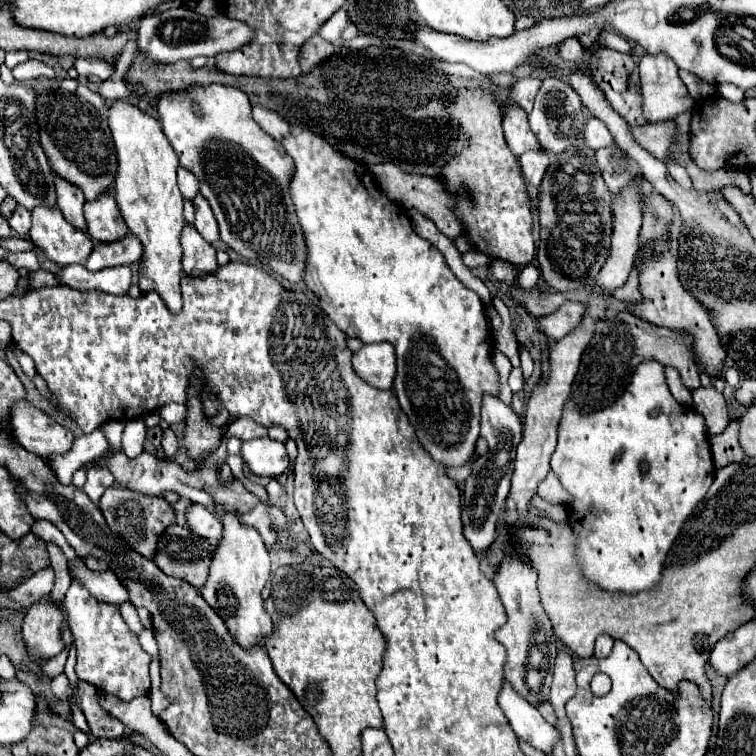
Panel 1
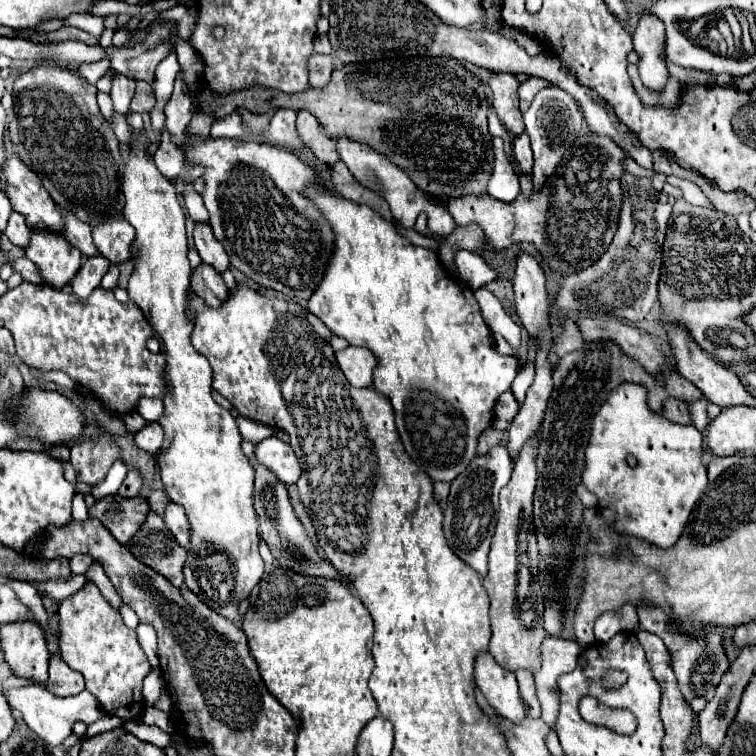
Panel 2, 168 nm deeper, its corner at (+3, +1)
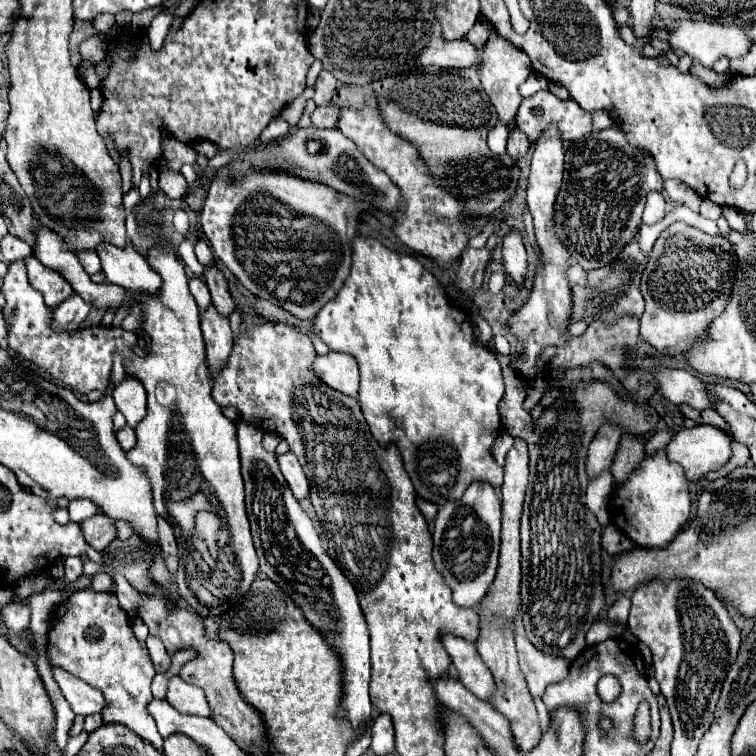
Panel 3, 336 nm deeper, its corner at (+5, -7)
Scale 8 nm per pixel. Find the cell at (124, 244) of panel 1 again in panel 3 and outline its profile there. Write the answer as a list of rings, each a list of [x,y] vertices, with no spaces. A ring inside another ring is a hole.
[[[71,294],[65,302],[61,302],[55,308],[55,328],[67,330],[67,332],[81,328],[89,310],[91,310],[91,304],[87,304],[87,300],[83,300],[79,294]]]

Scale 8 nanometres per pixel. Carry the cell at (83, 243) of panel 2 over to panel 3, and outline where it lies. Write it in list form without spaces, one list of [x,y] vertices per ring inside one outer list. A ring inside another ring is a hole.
[[[81,250],[77,256],[79,256],[81,266],[83,266],[83,268],[85,268],[89,274],[101,272],[101,262],[99,262],[97,252],[93,252],[93,250]]]

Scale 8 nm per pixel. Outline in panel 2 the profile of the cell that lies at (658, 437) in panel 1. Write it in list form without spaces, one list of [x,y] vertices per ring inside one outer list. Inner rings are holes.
[[[621,384],[595,415],[595,426],[587,445],[583,484],[599,498],[599,514],[615,532],[641,538],[653,546],[669,548],[679,540],[693,504],[707,486],[707,470],[703,466],[703,436],[691,424],[673,424],[667,418],[653,414],[647,406],[647,392],[643,386]],[[627,454],[637,458],[635,466],[627,464]]]

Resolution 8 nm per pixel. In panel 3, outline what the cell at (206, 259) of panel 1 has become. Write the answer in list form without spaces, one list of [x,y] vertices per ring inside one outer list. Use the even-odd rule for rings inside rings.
[[[211,304],[205,312],[201,312],[201,330],[203,330],[211,376],[215,376],[215,372],[225,364],[233,348],[233,334],[231,334],[229,318],[221,316],[217,308]]]

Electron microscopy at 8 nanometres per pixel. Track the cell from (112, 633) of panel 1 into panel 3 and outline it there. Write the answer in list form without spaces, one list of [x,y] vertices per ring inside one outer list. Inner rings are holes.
[[[85,588],[85,590],[75,592],[65,604],[57,606],[51,616],[51,626],[49,626],[49,652],[51,652],[53,664],[59,664],[63,670],[71,672],[73,676],[81,678],[83,682],[103,692],[105,702],[107,702],[103,710],[105,724],[123,724],[131,732],[135,732],[139,738],[143,738],[145,742],[153,744],[159,752],[163,752],[163,736],[157,732],[155,720],[147,712],[147,704],[153,698],[151,680],[155,676],[155,668],[153,668],[147,648],[141,642],[137,642],[137,638],[133,636],[131,622],[121,610],[115,596],[99,594],[99,592],[93,592],[91,588]]]

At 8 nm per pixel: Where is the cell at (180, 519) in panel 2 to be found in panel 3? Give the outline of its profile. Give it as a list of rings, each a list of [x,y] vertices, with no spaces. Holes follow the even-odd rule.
[[[159,516],[157,532],[159,532],[159,542],[161,542],[161,548],[163,548],[163,554],[165,556],[177,556],[177,540],[175,540],[173,528],[163,516]]]

